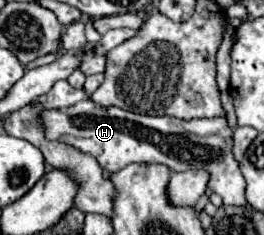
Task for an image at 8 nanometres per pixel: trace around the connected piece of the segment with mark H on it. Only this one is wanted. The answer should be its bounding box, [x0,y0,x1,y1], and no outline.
[41,98,247,206]

